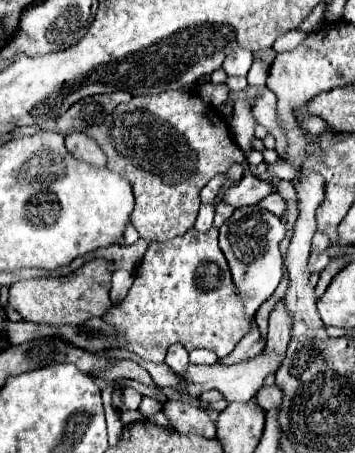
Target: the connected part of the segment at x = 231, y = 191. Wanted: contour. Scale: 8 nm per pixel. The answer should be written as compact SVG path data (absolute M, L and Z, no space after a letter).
M245 172L239 184L225 190L225 194L221 196L221 202L231 204L233 208L243 208L243 206L257 204L261 198L265 198L271 192L273 192L271 182L259 180L251 172Z

